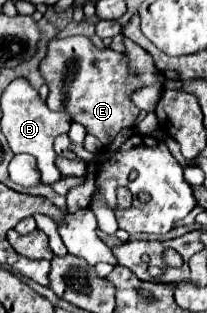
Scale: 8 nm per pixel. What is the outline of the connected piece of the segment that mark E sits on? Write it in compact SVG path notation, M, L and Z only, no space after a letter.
M83 35L67 37L67 39L55 37L47 43L47 53L39 63L39 71L45 77L45 83L49 87L47 107L51 107L53 111L65 111L73 121L81 123L87 129L87 133L95 135L103 145L109 145L121 133L121 129L133 127L133 121L135 121L139 109L131 103L129 95L133 89L139 89L141 83L137 77L129 75L127 57L123 53L117 53L113 49L97 49Z

